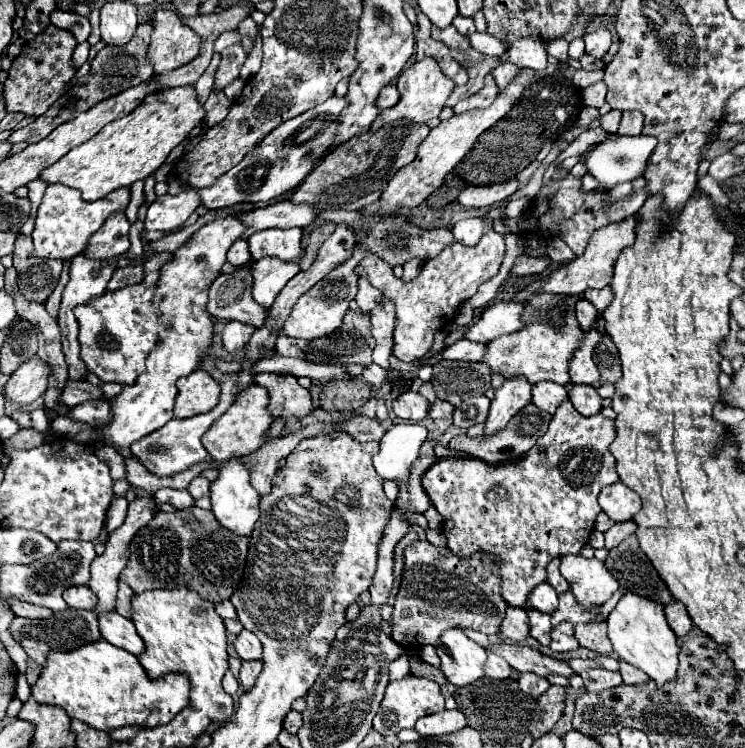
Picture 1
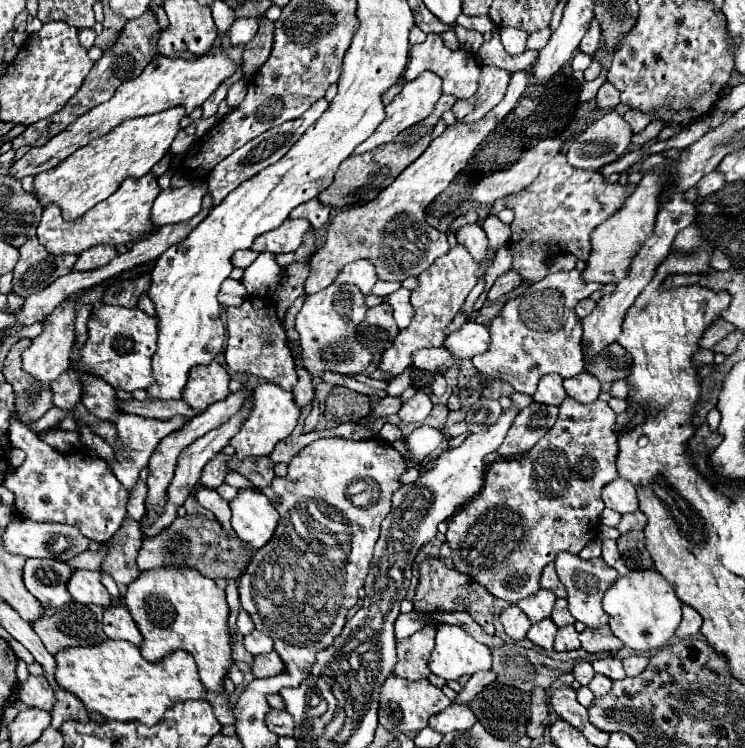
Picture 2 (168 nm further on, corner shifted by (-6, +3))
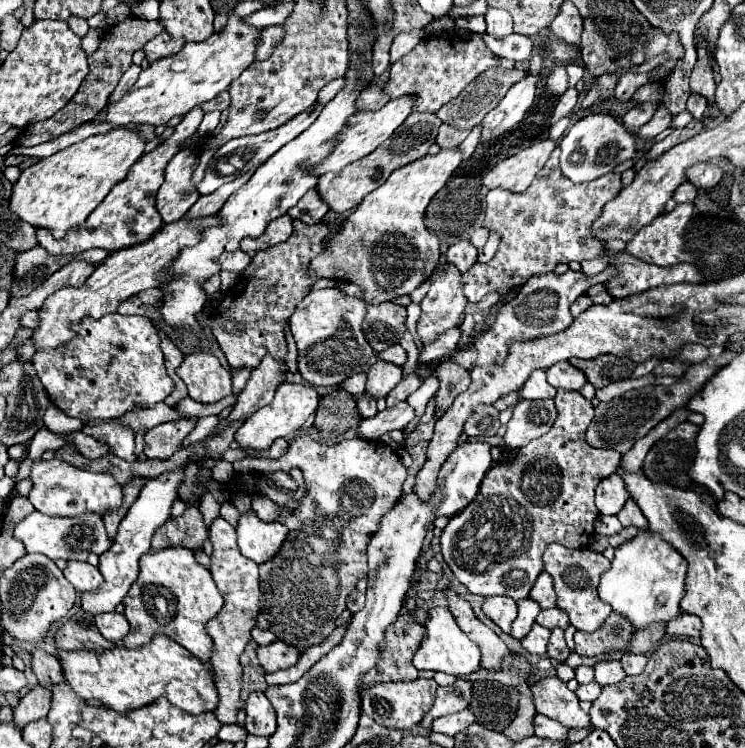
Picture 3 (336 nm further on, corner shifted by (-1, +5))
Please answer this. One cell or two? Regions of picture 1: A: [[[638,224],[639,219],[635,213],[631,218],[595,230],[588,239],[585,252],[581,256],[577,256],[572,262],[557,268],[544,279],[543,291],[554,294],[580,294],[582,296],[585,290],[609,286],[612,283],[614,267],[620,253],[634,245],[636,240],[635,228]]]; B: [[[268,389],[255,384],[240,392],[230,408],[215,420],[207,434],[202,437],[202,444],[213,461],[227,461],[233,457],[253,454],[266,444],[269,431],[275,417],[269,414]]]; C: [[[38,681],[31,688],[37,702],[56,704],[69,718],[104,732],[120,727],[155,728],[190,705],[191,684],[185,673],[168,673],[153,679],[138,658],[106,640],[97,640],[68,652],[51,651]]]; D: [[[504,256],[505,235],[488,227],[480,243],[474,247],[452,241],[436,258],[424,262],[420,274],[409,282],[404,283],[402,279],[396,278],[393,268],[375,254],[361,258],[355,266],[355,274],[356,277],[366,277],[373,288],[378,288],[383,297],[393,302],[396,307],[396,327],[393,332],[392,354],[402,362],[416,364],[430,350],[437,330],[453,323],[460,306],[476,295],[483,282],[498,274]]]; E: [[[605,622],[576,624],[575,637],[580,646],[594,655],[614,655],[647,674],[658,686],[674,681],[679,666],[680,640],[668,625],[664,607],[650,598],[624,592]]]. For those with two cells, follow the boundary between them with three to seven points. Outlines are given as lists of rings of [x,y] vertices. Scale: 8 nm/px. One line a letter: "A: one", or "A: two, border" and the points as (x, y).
A: one
B: one
C: one
D: one
E: two, border (605, 620), (606, 635), (612, 645), (614, 654)

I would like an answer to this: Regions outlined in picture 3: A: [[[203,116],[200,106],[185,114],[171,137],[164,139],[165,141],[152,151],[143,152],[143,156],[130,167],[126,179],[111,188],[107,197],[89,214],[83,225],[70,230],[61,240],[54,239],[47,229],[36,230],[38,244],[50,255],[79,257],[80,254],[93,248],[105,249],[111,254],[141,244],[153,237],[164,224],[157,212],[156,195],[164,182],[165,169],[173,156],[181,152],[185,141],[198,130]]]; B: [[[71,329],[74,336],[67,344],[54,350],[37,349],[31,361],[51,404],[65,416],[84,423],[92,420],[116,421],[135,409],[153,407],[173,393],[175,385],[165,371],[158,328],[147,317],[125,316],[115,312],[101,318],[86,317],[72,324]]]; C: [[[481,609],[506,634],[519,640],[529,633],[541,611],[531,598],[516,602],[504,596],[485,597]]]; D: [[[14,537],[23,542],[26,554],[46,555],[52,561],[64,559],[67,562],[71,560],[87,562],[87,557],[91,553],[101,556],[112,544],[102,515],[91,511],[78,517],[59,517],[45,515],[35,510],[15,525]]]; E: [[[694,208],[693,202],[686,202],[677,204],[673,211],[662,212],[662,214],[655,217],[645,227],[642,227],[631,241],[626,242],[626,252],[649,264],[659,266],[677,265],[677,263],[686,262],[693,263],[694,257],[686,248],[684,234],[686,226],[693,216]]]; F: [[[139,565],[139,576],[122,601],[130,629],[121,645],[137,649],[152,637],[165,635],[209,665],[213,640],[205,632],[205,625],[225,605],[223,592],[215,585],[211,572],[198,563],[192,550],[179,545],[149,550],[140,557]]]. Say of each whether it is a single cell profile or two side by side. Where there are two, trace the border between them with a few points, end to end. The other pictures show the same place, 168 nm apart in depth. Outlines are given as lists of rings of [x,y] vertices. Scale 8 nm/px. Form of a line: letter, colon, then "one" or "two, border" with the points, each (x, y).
A: one
B: one
C: two, border (517, 602), (517, 611), (508, 633)
D: one
E: one
F: one

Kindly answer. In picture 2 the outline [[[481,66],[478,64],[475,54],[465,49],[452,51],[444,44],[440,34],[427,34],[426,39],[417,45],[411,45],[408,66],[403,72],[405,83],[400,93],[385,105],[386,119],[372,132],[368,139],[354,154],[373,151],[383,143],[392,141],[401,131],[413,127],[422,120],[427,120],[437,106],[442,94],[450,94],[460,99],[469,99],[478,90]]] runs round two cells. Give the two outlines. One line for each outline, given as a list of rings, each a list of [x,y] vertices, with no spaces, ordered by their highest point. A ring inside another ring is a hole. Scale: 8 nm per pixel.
[[[427,34],[426,39],[417,45],[411,45],[408,66],[403,72],[405,81],[414,80],[423,71],[433,71],[442,79],[442,93],[456,96],[460,99],[469,99],[478,90],[481,66],[475,54],[465,49],[452,51],[444,44],[440,34]]]
[[[423,71],[414,80],[405,82],[394,101],[391,101],[389,105],[385,105],[386,119],[383,119],[382,123],[368,136],[366,141],[360,143],[357,150],[354,150],[354,154],[373,151],[376,147],[382,146],[383,143],[392,141],[401,131],[421,123],[422,120],[427,120],[436,108],[438,99],[443,94],[442,83],[441,77],[433,71]]]

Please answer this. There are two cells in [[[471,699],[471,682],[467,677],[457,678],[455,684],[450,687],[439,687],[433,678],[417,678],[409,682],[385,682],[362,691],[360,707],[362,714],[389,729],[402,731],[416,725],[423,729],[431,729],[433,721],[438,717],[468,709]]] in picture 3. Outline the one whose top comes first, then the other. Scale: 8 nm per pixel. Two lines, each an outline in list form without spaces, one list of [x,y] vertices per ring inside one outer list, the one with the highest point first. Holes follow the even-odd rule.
[[[467,677],[457,678],[454,685],[450,687],[437,687],[435,702],[429,712],[421,719],[419,727],[431,729],[433,721],[438,717],[444,717],[453,713],[458,713],[462,709],[468,709],[472,699],[471,682]]]
[[[415,679],[409,682],[385,682],[362,691],[360,707],[362,714],[368,715],[373,721],[398,731],[408,730],[419,725],[423,716],[429,712],[435,702],[438,685],[431,679]]]

